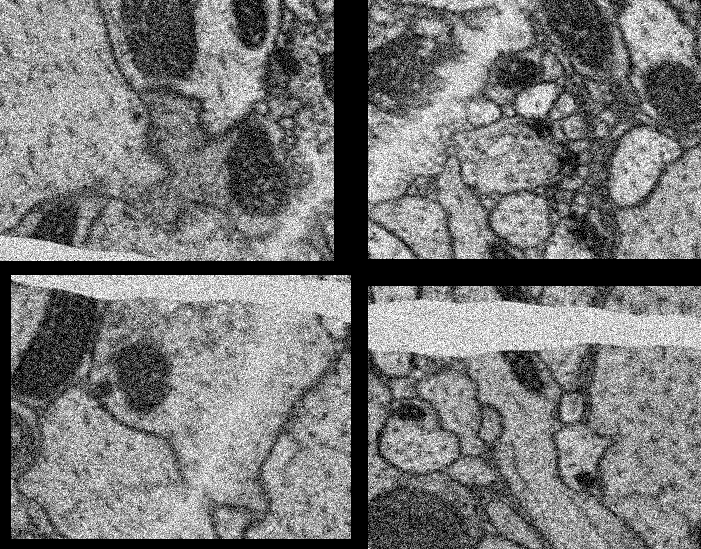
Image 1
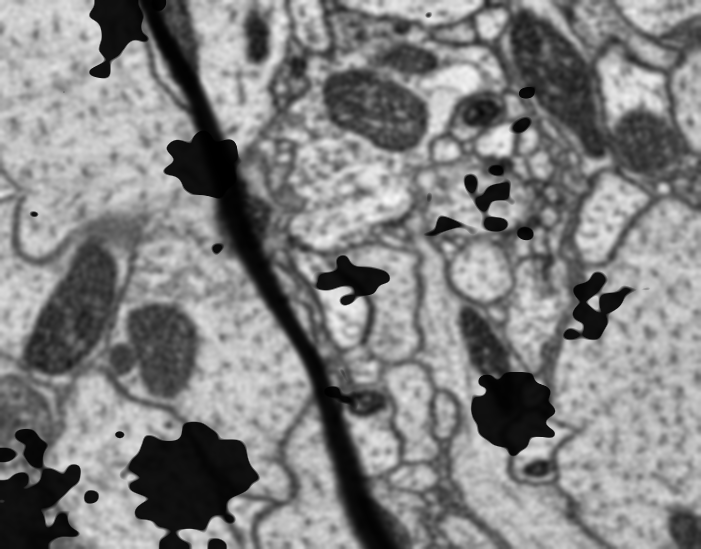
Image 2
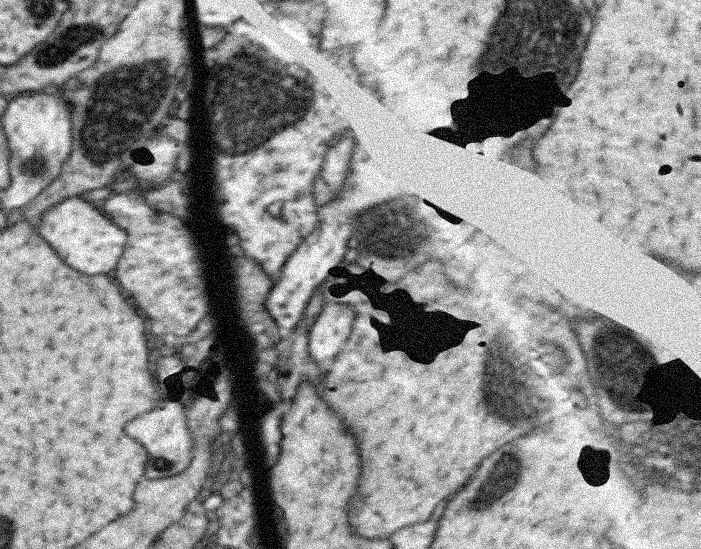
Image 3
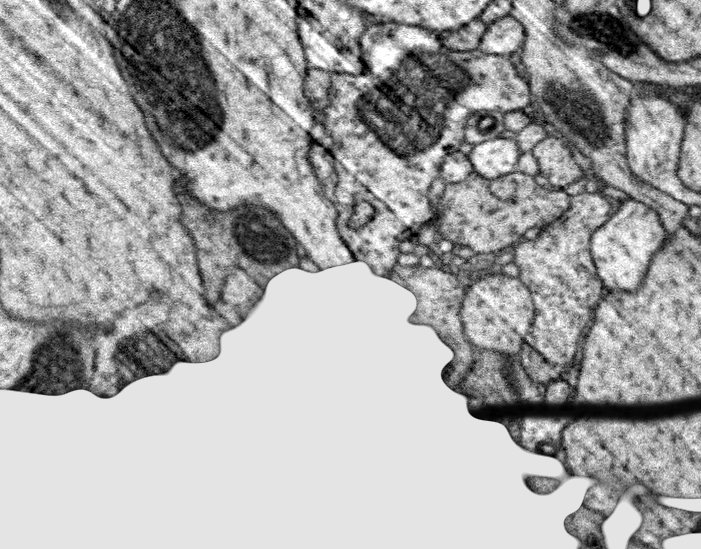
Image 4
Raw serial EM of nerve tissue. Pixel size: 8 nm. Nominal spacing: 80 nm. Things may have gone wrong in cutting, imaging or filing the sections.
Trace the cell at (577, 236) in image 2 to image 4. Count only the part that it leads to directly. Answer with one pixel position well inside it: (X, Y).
(621, 249)

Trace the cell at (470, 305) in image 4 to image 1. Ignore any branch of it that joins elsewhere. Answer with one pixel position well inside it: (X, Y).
(522, 218)

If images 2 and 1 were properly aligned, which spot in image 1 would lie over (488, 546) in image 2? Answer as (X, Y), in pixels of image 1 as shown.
(541, 547)

